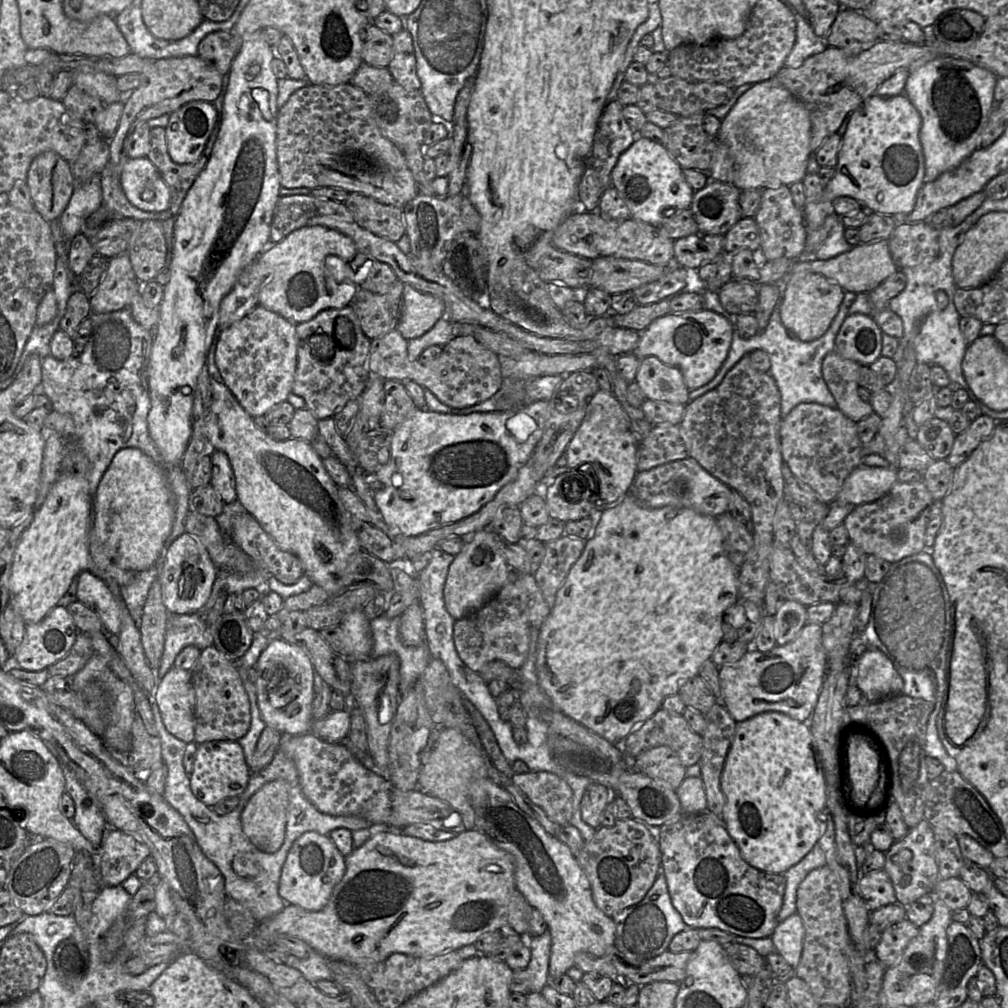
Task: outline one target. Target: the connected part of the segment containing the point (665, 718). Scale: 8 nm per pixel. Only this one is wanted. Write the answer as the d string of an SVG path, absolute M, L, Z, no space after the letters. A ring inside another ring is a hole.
M663 708L656 711L626 737L622 743L622 750L636 757L645 750L662 745L674 750L685 767L698 763L703 752L702 736L690 728L683 715Z

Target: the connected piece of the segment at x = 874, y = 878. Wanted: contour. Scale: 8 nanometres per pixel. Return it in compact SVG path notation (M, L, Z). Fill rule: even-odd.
M884 869L861 874L859 889L870 912L896 903L891 879Z

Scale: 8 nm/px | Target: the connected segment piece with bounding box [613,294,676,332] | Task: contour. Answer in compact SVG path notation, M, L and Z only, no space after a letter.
M675 295L667 296L656 303L637 305L626 314L613 314L614 327L643 332L652 321L671 312L670 302Z

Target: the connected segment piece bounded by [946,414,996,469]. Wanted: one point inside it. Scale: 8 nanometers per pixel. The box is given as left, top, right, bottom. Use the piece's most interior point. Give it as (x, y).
(981, 428)

